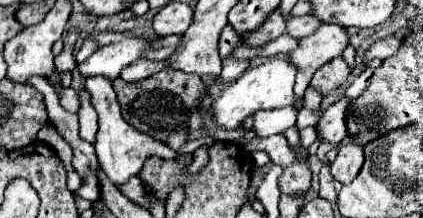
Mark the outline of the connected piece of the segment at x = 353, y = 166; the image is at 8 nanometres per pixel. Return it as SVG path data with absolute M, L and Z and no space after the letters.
M348 143L338 149L336 159L330 163L330 175L342 185L352 183L364 163L364 151L358 143Z

